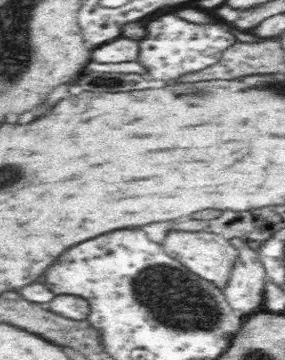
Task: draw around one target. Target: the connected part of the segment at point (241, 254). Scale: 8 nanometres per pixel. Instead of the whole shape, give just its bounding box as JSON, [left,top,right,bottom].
[220,238,266,314]

